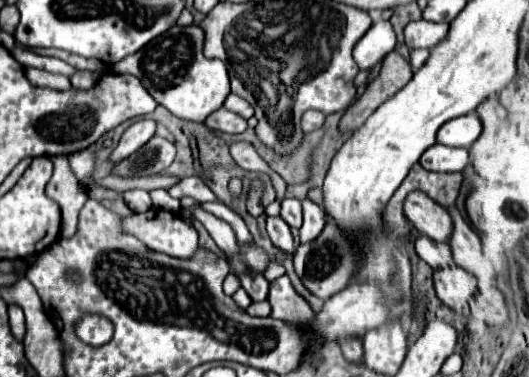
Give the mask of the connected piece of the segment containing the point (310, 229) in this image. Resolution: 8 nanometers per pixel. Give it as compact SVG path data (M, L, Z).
M304 199L302 207L304 207L304 223L300 227L300 243L310 243L324 229L326 213L320 205L312 203L310 199Z

